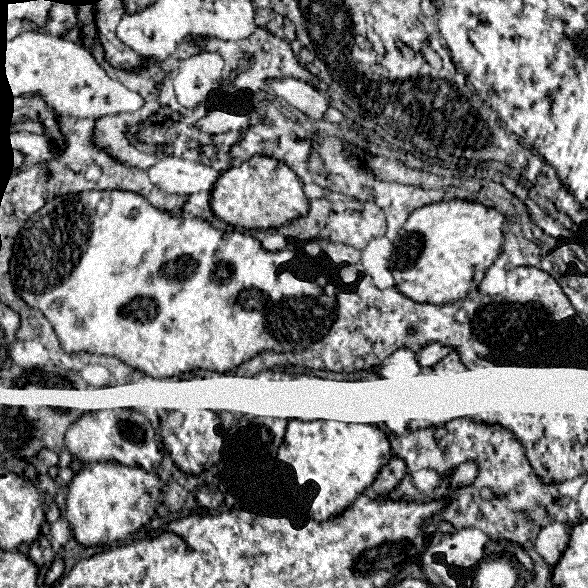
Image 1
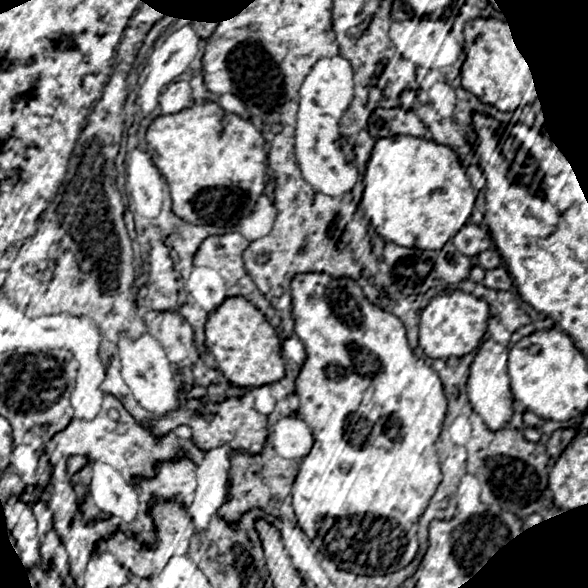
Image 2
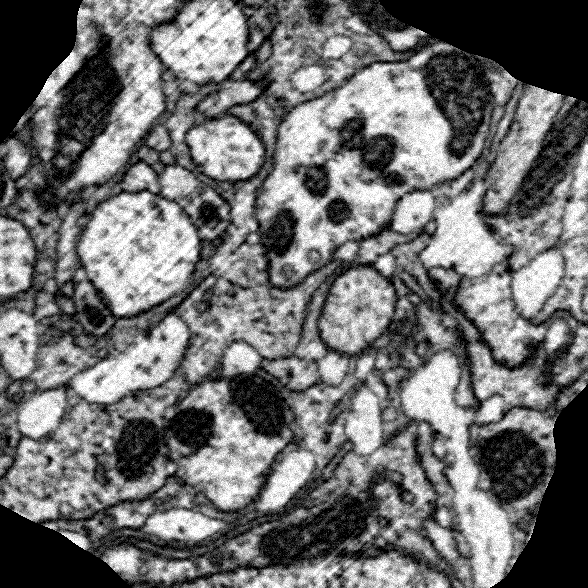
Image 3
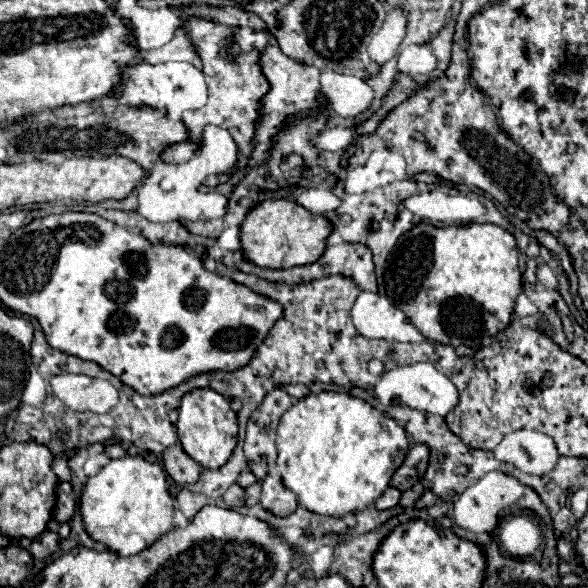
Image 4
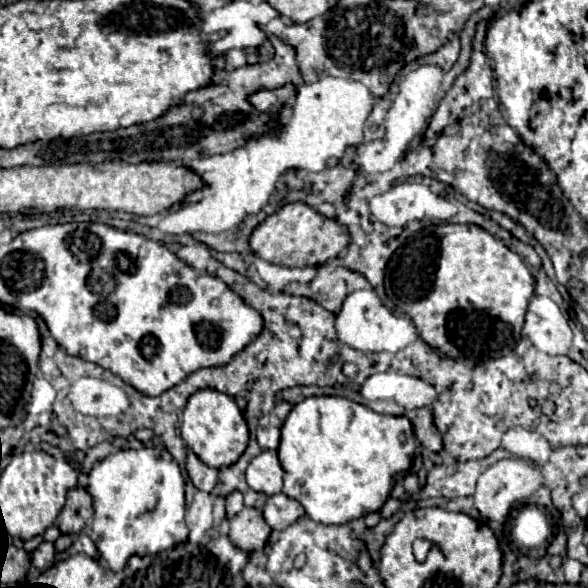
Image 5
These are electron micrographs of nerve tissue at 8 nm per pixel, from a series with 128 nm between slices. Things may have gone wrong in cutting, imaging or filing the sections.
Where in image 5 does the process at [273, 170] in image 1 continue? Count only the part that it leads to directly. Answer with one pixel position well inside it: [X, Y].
[297, 237]

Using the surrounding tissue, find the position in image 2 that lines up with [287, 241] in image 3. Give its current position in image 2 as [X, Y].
[341, 318]

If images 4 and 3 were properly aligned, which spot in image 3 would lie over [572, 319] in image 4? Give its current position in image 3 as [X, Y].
[131, 521]

